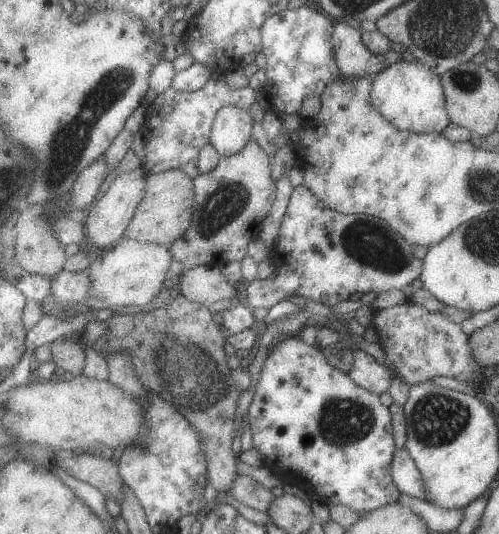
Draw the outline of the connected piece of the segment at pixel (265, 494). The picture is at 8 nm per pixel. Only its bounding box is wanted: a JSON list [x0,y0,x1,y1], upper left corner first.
[232,475,275,512]

